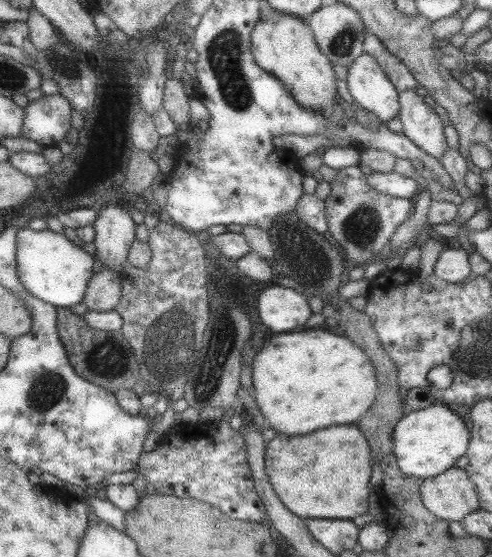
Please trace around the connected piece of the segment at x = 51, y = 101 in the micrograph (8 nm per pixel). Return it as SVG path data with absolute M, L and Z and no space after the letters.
M44 95L26 106L21 134L43 146L56 146L73 128L72 109L63 95Z

